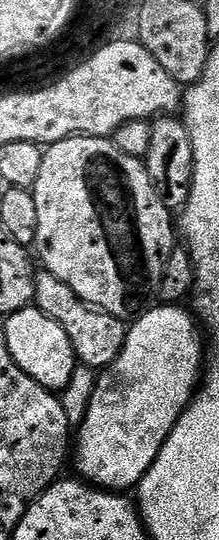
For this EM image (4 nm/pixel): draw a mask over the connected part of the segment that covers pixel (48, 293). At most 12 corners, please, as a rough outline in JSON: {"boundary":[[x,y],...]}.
{"boundary":[[36,272],[33,305],[57,319],[75,360],[102,371],[128,322]]}

